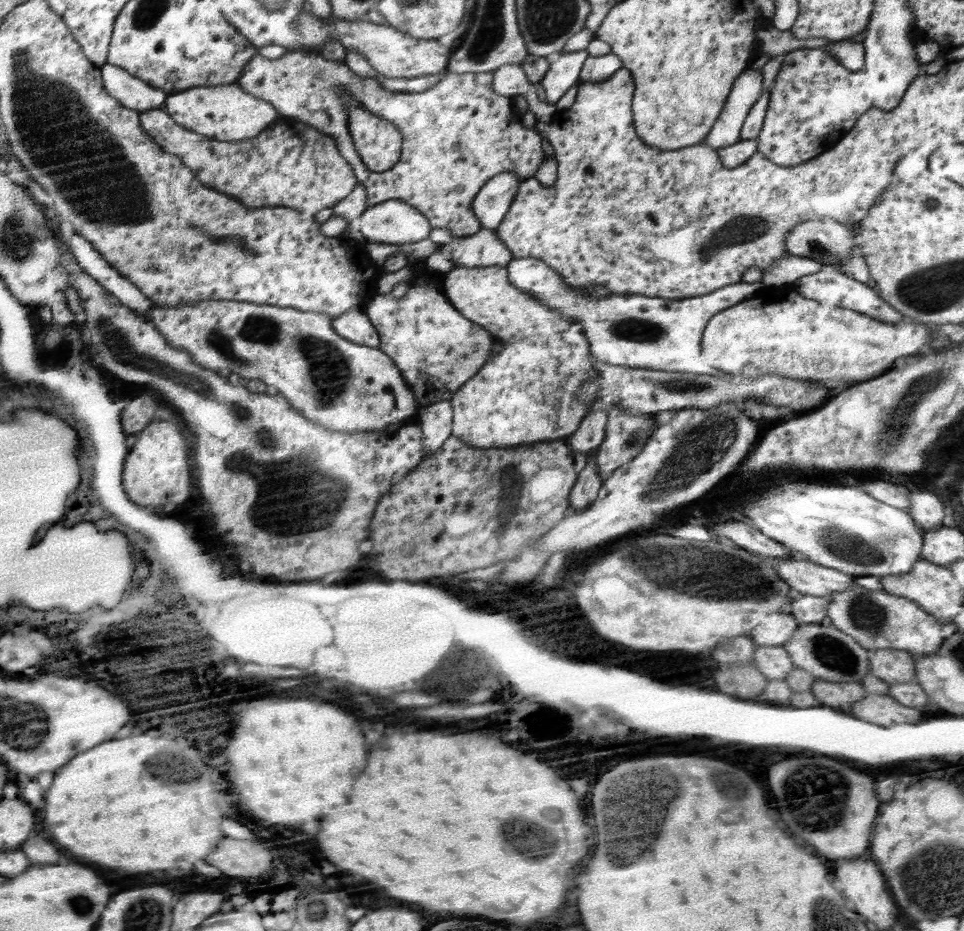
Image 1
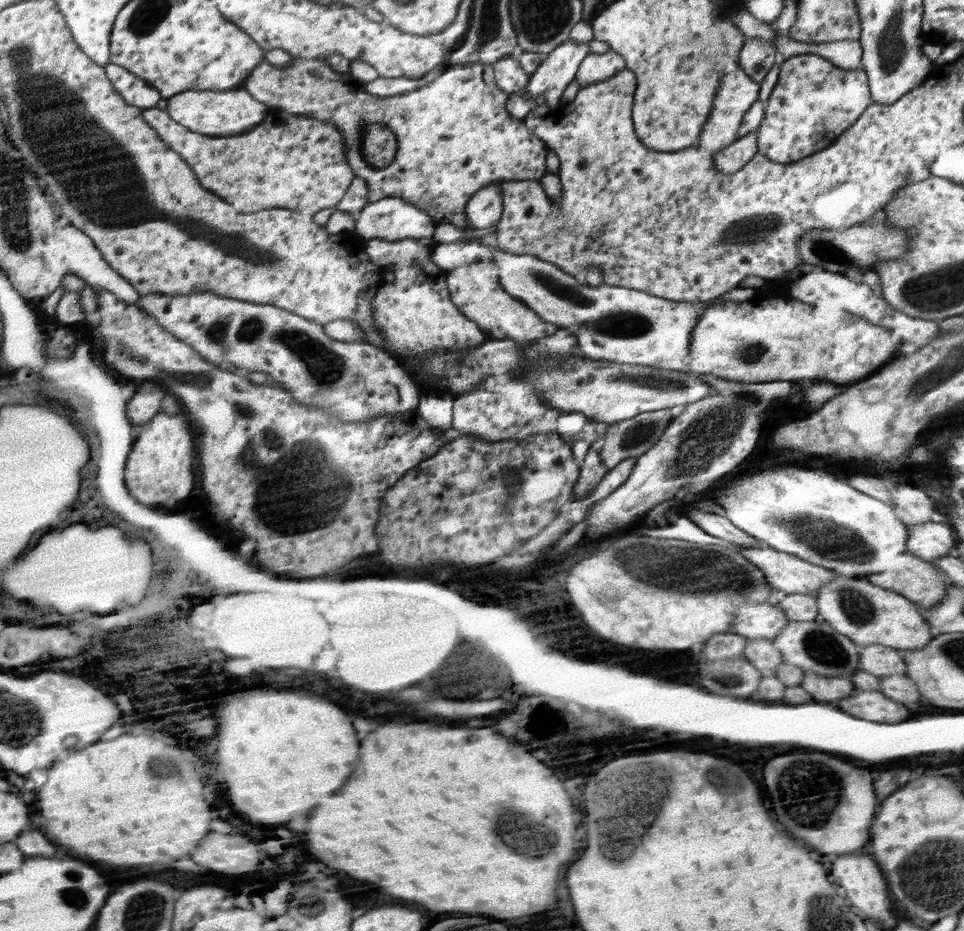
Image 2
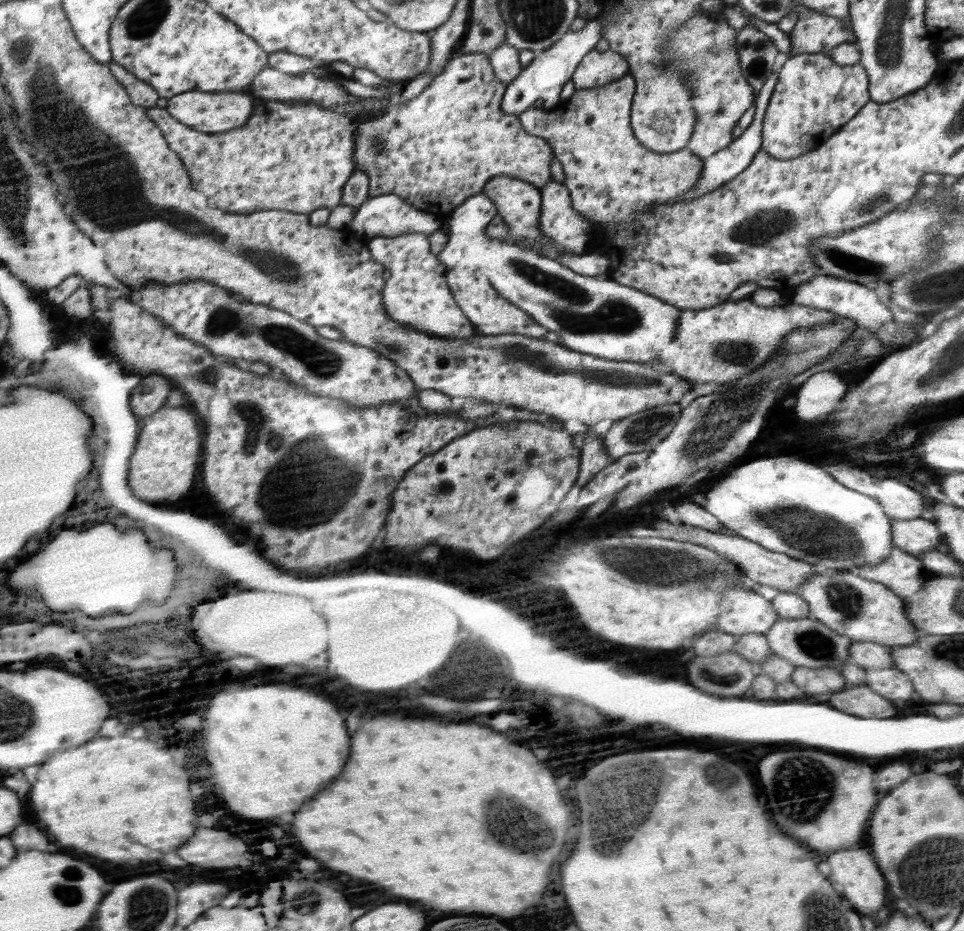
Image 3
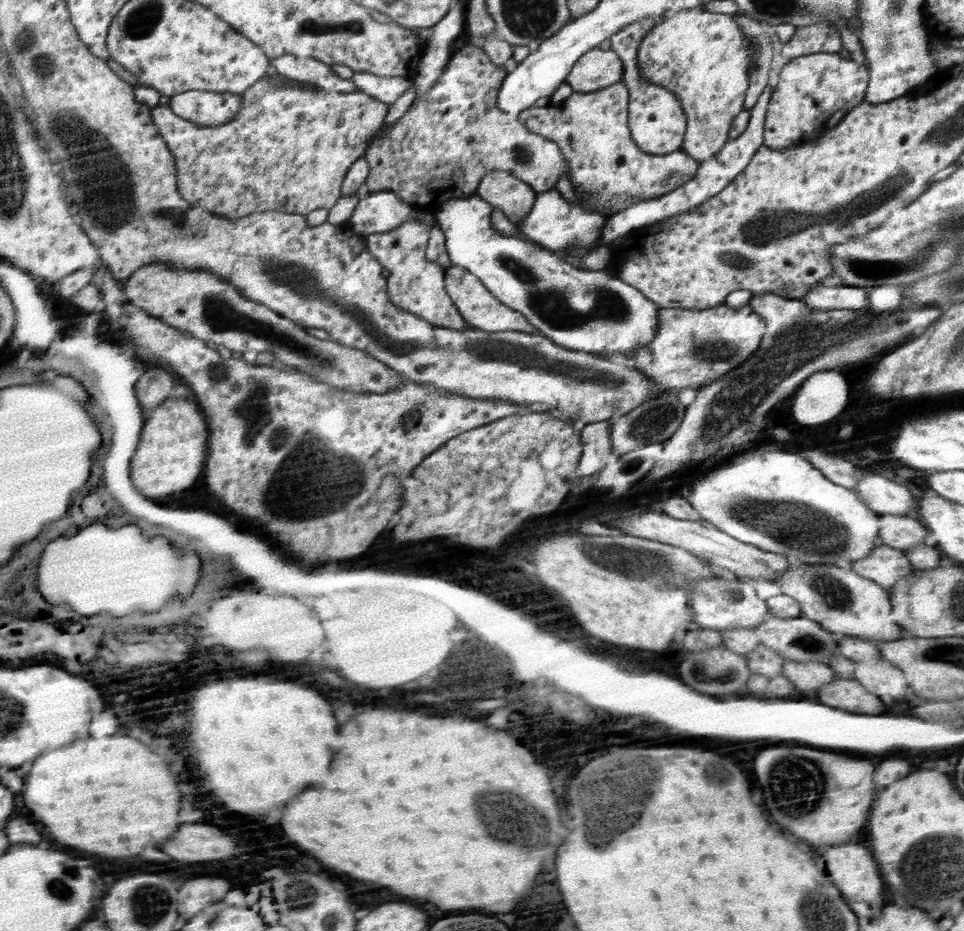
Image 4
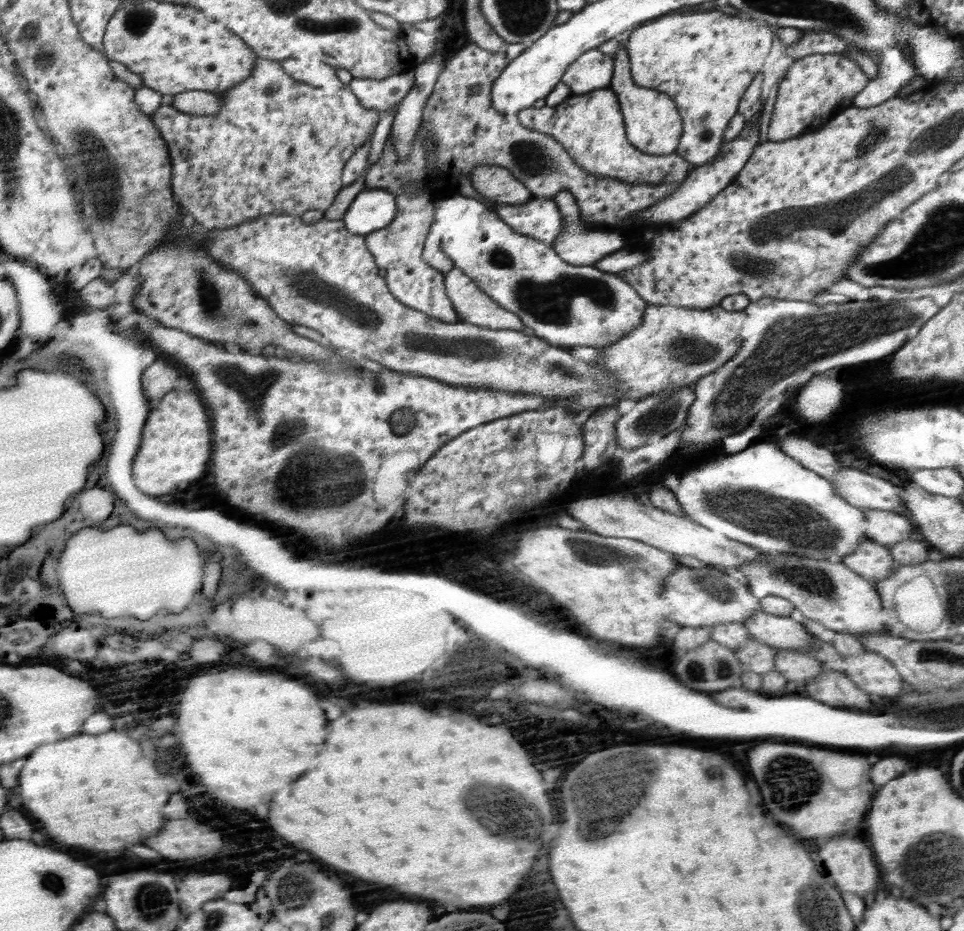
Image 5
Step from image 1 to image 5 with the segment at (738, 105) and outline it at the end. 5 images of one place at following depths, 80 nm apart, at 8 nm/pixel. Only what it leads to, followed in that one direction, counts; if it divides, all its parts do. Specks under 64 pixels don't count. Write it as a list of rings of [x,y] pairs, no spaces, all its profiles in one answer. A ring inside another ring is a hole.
[[[720,10],[662,15],[641,23],[627,38],[630,74],[638,86],[662,91],[676,103],[683,120],[683,131],[675,153],[696,166],[714,159],[724,144],[722,137],[730,119],[737,113],[742,95],[760,71],[774,38],[767,25],[757,25],[744,15],[726,14]]]

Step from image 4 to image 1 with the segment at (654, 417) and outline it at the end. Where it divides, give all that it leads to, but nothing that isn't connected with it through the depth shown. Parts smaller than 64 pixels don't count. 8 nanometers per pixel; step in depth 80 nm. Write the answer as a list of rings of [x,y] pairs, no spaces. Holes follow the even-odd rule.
[[[611,406],[606,438],[594,454],[598,472],[608,478],[619,466],[630,462],[649,441],[657,426],[653,414],[631,415]]]

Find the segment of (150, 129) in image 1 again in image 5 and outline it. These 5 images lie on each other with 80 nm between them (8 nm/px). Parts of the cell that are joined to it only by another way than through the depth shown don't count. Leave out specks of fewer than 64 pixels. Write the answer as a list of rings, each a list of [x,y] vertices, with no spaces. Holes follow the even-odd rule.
[[[261,56],[249,81],[238,84],[232,89],[214,93],[218,93],[221,98],[225,98],[224,110],[215,115],[191,115],[178,110],[178,107],[174,105],[168,105],[164,108],[159,108],[154,116],[156,125],[160,128],[165,142],[168,144],[173,165],[172,190],[176,195],[176,199],[180,200],[181,210],[190,217],[194,217],[198,224],[207,228],[238,226],[267,214],[288,214],[300,217],[301,214],[308,212],[310,209],[326,211],[343,187],[341,176],[345,162],[360,145],[370,141],[381,114],[380,110],[362,106],[348,86],[331,92],[308,83],[302,83],[291,75],[287,75],[280,61],[261,58]]]

